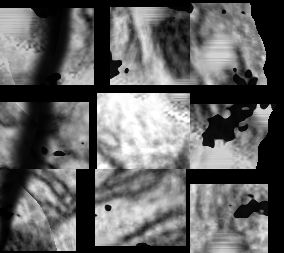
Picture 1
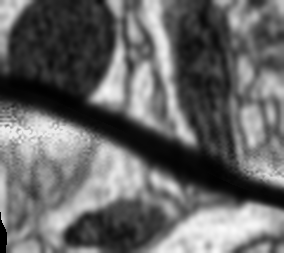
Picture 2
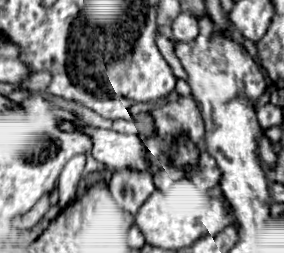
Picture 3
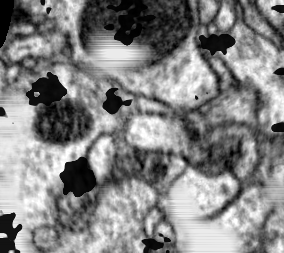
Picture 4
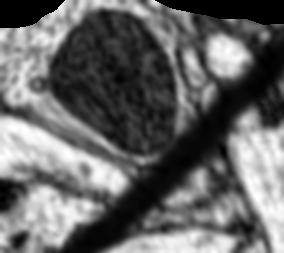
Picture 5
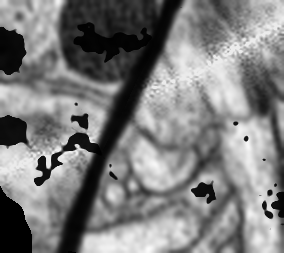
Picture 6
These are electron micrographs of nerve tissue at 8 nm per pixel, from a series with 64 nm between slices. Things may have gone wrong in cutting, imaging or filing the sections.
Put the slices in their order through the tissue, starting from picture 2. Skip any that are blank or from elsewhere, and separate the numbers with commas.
2, 1, 5, 6, 3, 4

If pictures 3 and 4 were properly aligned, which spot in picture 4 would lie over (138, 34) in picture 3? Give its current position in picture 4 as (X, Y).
(182, 40)

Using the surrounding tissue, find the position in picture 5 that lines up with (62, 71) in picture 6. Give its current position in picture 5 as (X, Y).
(61, 112)

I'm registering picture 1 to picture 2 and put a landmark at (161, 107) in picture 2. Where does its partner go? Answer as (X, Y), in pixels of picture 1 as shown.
(137, 50)

